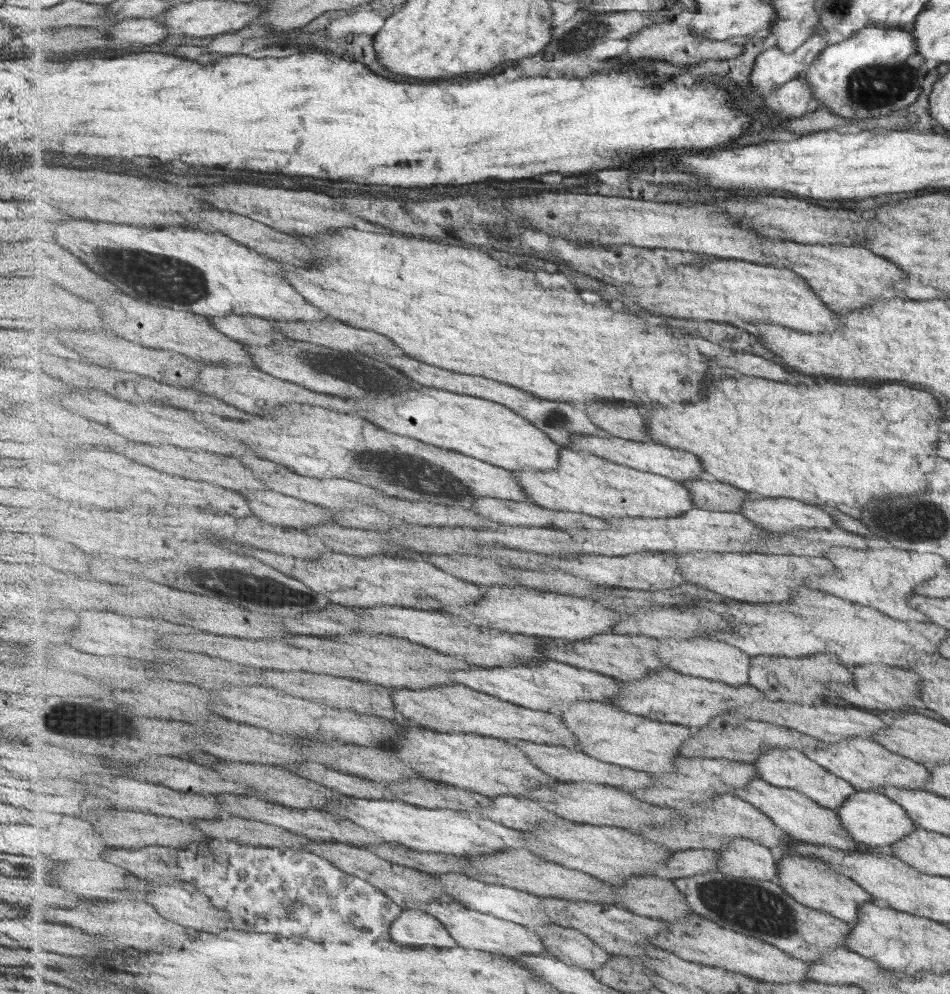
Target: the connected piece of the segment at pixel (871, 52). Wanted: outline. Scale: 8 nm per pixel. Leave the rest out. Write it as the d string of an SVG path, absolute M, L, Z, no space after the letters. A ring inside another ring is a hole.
M868 26L857 35L835 45L829 45L805 73L812 86L814 100L821 104L813 108L827 109L829 113L838 114L853 120L879 118L887 114L904 112L916 101L924 83L925 69L923 58L916 53L916 38L907 28L888 28L888 26Z

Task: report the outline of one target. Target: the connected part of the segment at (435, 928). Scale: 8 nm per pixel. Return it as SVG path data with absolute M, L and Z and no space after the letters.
M419 908L405 909L388 928L397 942L407 946L458 946L458 942L436 916Z

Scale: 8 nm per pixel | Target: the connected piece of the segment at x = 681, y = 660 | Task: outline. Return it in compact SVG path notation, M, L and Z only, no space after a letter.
M667 638L659 641L657 654L662 661L684 675L691 675L697 678L706 678L712 681L721 681L735 687L747 685L750 682L750 670L752 667L752 656L744 650L717 641L713 638L688 638L687 640L676 640Z

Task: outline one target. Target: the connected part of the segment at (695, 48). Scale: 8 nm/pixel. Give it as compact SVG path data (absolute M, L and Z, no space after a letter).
M666 20L665 22L660 22L655 26L651 26L648 29L639 32L639 34L628 38L627 48L617 57L612 59L612 66L617 64L617 61L621 63L629 62L629 60L641 60L643 58L649 60L663 60L665 62L670 62L675 66L683 67L687 64L699 64L705 60L725 60L730 58L735 58L737 55L744 53L744 44L742 41L713 41L712 39L697 37L693 35L690 27L687 25L686 21L681 21L676 23L676 21Z

